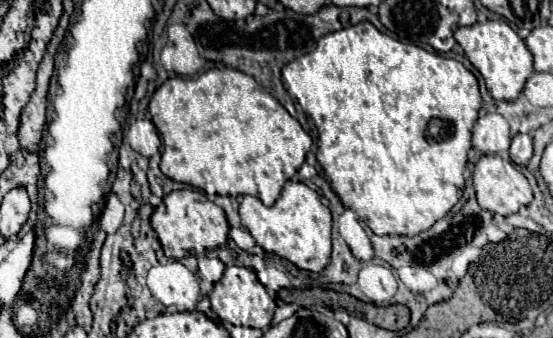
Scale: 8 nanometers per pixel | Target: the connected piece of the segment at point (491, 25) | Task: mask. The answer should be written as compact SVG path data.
M488 20L484 24L476 22L472 26L458 28L454 32L454 38L464 48L472 66L482 74L486 88L494 100L512 102L520 96L528 76L532 76L532 72L534 72L532 54L526 48L524 40L520 40L518 34L506 22L502 22L502 20Z

